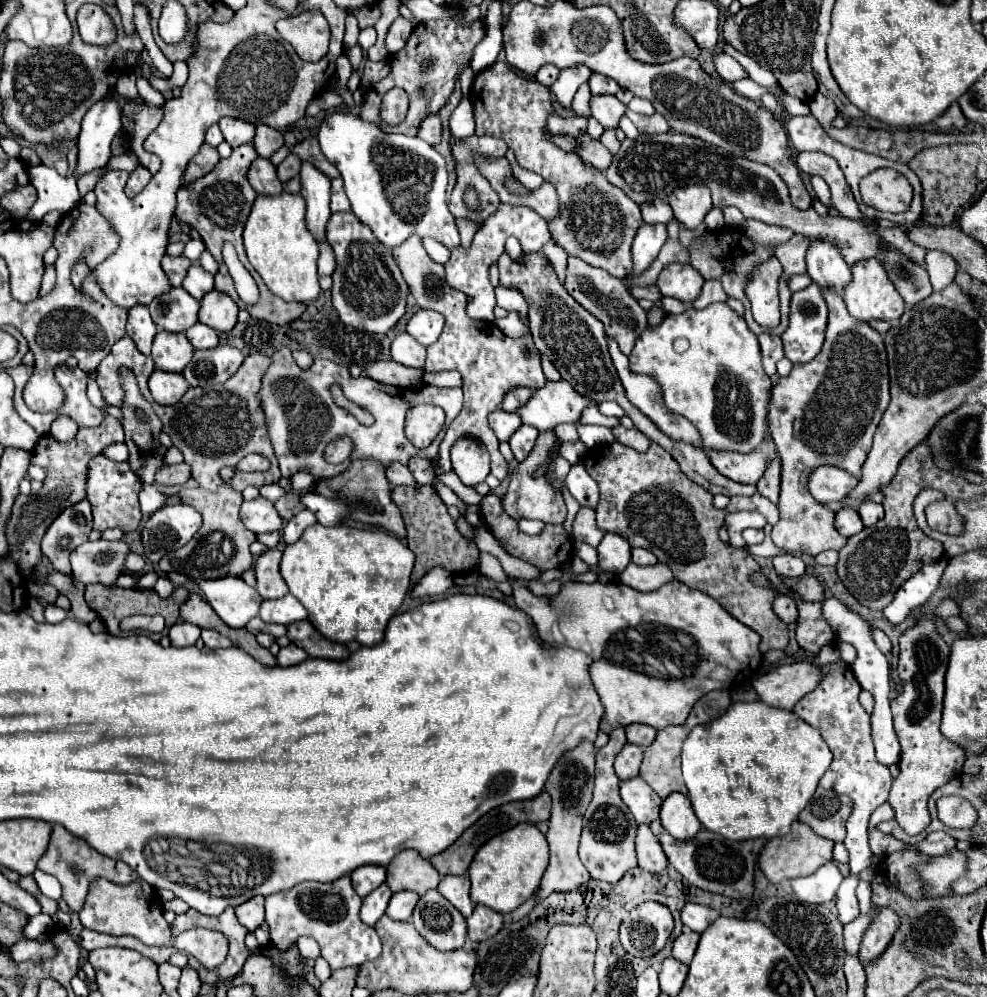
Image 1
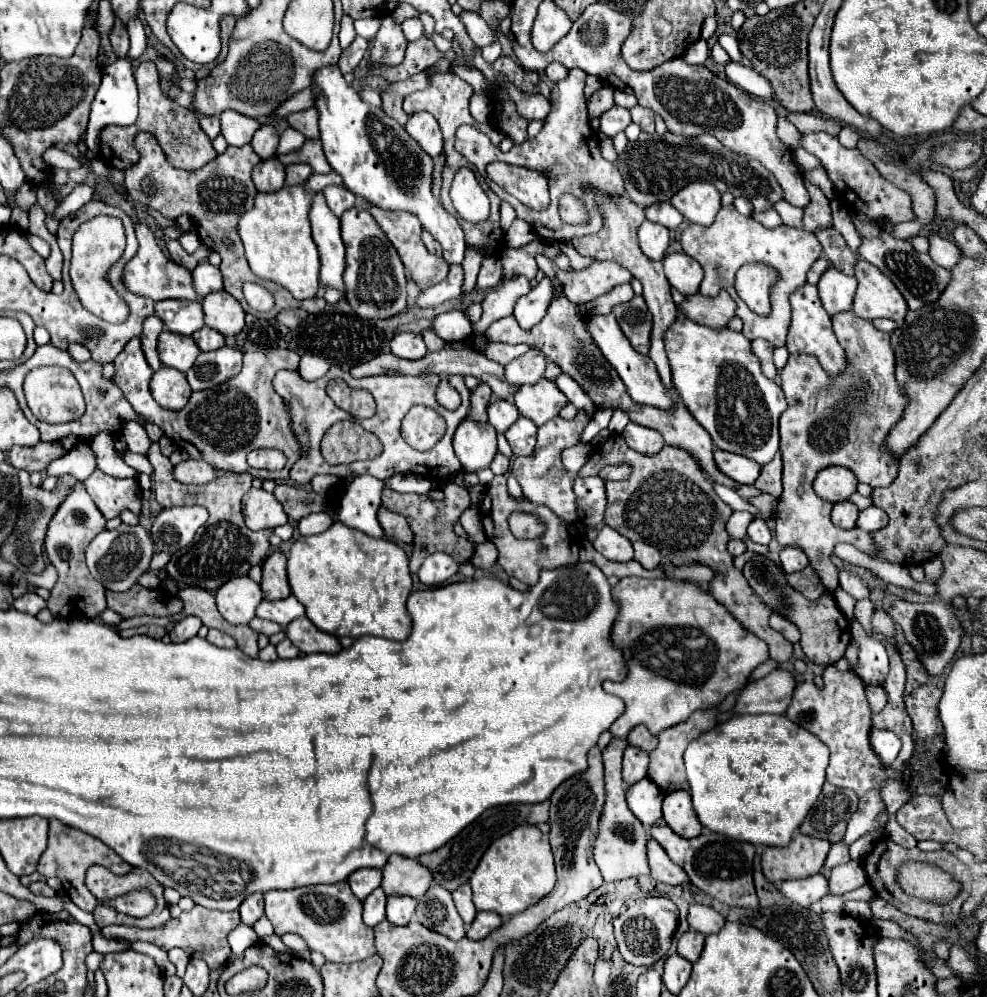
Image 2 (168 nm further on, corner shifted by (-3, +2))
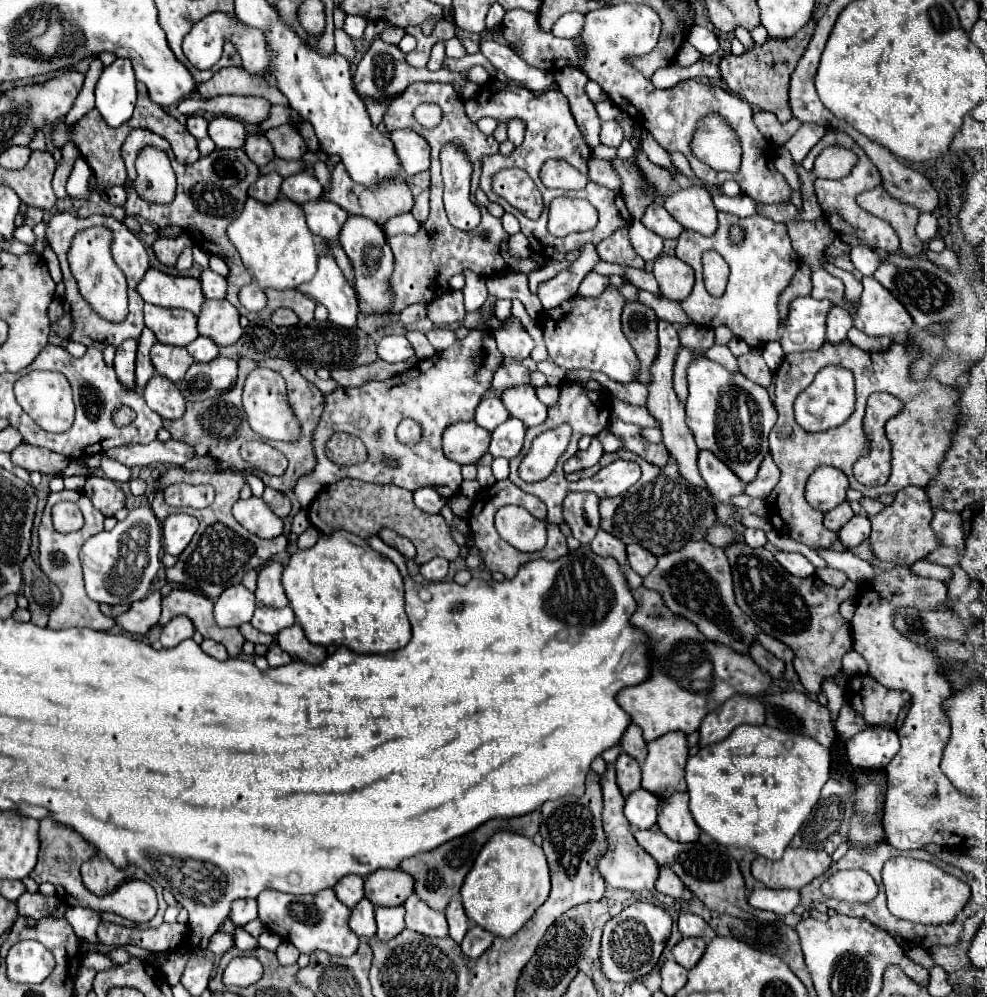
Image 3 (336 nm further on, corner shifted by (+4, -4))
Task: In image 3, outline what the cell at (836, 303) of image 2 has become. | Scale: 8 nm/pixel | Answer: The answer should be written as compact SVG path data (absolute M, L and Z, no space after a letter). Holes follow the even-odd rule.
M833 306L827 314L827 340L829 342L841 342L847 338L847 330L853 326L851 316L847 310Z

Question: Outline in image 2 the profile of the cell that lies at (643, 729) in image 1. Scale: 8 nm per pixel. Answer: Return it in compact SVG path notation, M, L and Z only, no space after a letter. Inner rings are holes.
M640 724L640 726L632 728L632 732L628 734L628 744L638 746L638 748L642 748L646 752L652 752L656 748L656 744L658 744L658 738L654 734L650 734L646 726Z

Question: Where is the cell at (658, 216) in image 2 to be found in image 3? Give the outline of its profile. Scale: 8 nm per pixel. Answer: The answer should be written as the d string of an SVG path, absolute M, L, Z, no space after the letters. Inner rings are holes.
M649 204L641 222L661 238L677 238L683 226L663 208L663 204Z

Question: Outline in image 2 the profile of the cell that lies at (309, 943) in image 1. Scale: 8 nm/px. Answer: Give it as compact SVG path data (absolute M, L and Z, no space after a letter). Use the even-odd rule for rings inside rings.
M284 934L280 940L282 940L288 948L296 950L298 954L300 954L300 952L304 952L304 950L308 950L308 946L304 944L304 940L302 940L300 936L294 936L294 934Z

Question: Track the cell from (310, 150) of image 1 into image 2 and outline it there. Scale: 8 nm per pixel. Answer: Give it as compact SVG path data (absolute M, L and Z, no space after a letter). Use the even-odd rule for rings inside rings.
M306 140L306 144L300 148L300 152L290 152L290 154L280 154L278 160L288 166L288 164L296 164L296 162L306 162L314 168L314 172L318 174L328 174L332 168L322 152L320 140Z

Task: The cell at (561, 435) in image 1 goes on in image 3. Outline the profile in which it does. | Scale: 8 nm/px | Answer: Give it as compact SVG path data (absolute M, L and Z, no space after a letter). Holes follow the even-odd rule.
M543 386L543 388L537 388L537 396L539 396L549 408L559 404L559 388L555 388L555 386Z

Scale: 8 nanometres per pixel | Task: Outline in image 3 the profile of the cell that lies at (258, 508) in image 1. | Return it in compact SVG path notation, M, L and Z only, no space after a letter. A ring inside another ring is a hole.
M247 498L239 500L233 506L235 520L259 538L275 538L283 532L283 520L271 512L263 498Z

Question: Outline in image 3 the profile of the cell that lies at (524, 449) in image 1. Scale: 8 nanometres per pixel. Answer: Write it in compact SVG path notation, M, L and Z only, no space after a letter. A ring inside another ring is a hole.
M509 418L491 432L489 454L493 454L495 458L509 458L509 460L515 458L523 448L523 436L525 436L523 422Z

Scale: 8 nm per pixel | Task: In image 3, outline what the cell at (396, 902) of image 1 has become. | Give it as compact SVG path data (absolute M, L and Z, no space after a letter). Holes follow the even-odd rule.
M379 906L375 908L375 920L377 920L377 936L383 940L391 940L397 934L401 934L401 930L405 928L405 910L403 906L395 906L395 908L385 908Z

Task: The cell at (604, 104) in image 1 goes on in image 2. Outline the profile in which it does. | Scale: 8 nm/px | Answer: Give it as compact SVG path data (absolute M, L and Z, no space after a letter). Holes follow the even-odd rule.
M620 106L610 108L600 118L600 130L610 138L616 136L618 132L624 132L628 124L630 124L630 112L626 108L620 108Z

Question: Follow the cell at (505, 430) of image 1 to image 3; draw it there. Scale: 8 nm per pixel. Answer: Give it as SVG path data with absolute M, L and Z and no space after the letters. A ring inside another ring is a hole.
M487 396L479 402L479 408L477 408L477 414L475 414L475 422L493 432L501 422L507 422L509 418L509 412L507 408L503 406L503 402L497 398L497 396Z

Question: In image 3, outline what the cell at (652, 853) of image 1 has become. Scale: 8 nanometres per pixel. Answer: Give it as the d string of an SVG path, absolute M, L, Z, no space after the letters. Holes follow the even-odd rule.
M659 866L659 878L655 882L655 890L673 898L689 900L689 890L681 882L681 878L675 872L671 872L667 866Z

